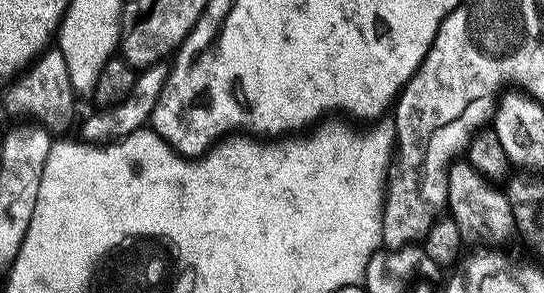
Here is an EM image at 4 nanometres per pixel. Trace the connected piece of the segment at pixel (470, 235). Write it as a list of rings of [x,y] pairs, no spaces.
[[[458,161],[451,167],[446,206],[449,218],[454,219],[456,229],[460,229],[463,244],[502,243],[509,235],[515,234],[512,205],[508,201],[505,190],[496,191],[493,187],[495,186],[483,178],[469,161]]]

